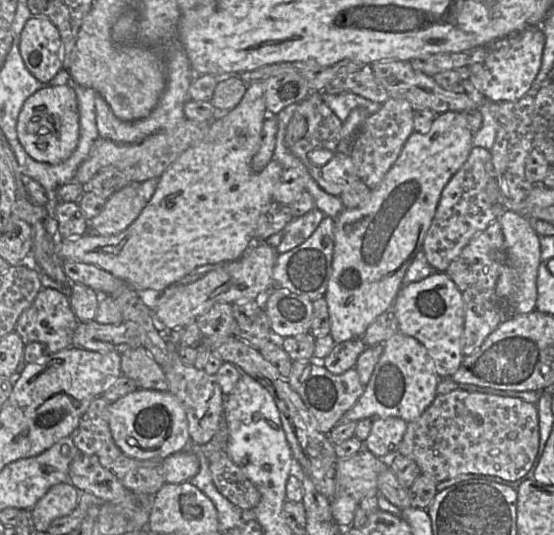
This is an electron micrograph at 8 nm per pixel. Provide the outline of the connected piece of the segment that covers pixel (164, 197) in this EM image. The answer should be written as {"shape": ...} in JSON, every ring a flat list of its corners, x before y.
{"shape":[[257,80,249,83,240,103,231,111,217,115,210,122,206,137,196,146,184,151,164,171,151,200,127,229,110,236,87,232,79,237,61,239,57,243,60,258,63,261,98,266,137,290,150,289,158,292,181,280,199,266,240,259,248,248,260,216,273,201,274,189,284,170,275,159,259,173,255,173,251,167,261,144,263,122,268,115,262,82,263,80]]}

